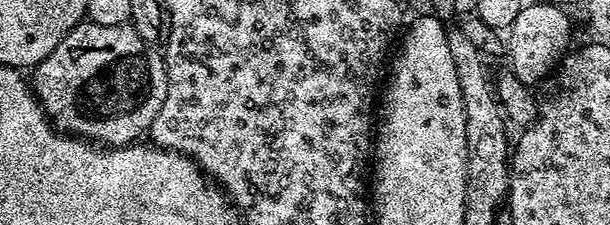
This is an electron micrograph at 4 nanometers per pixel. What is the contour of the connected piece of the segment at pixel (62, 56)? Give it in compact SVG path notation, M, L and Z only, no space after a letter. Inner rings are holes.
M81 22L33 69L33 96L42 115L60 133L78 134L103 146L121 148L136 143L150 129L160 101L151 93L143 48L144 41L130 23L101 26Z

